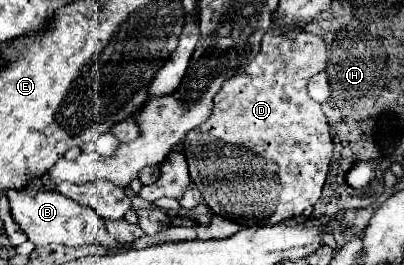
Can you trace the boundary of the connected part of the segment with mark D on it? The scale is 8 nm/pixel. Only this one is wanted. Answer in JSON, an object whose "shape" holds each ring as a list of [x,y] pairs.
{"shape":[[[271,30],[263,36],[263,42],[261,42],[261,50],[259,54],[251,60],[251,64],[247,64],[244,68],[240,68],[239,72],[235,76],[227,79],[225,84],[221,86],[221,90],[217,92],[215,96],[215,108],[211,112],[211,118],[207,122],[203,122],[203,126],[191,130],[187,136],[185,136],[185,158],[187,158],[187,164],[189,164],[189,174],[191,174],[191,180],[195,184],[195,188],[203,194],[203,200],[205,204],[209,206],[209,210],[217,216],[223,216],[231,222],[237,222],[241,226],[275,226],[275,224],[281,224],[289,218],[295,218],[295,216],[301,216],[305,208],[313,206],[319,196],[321,196],[321,190],[323,190],[323,184],[325,184],[325,176],[327,176],[327,170],[329,170],[329,160],[331,160],[331,154],[333,154],[333,142],[331,142],[331,136],[329,136],[329,124],[327,124],[327,118],[321,110],[321,104],[311,100],[311,96],[307,94],[307,84],[309,84],[309,78],[317,72],[321,72],[327,64],[327,46],[323,44],[323,40],[307,30],[299,32],[295,40],[285,40],[281,36],[275,36]]]}

